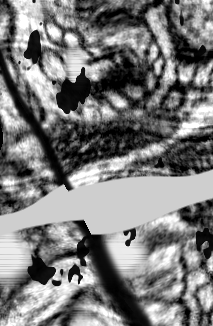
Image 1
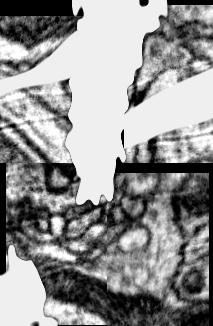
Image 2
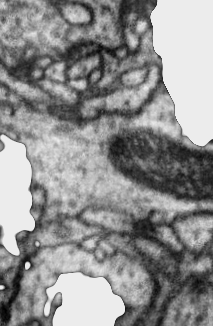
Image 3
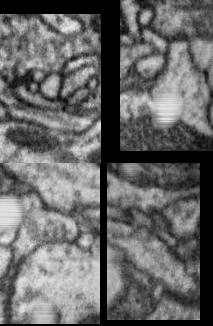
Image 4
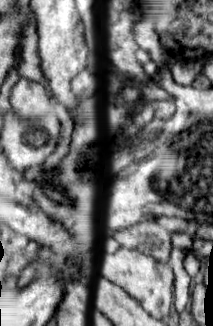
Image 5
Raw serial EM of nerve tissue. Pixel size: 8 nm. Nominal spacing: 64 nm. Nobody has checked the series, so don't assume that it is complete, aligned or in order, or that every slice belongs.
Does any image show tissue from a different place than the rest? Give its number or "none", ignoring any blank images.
none

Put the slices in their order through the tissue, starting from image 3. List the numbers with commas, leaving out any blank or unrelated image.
3, 4, 2, 1, 5

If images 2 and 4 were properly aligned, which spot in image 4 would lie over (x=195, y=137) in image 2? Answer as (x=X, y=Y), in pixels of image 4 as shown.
(x=53, y=273)

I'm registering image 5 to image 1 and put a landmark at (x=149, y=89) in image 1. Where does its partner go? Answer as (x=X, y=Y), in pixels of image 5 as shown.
(x=143, y=96)

